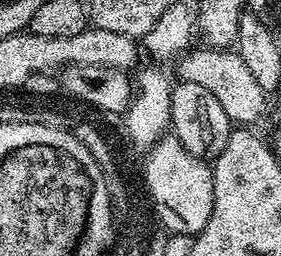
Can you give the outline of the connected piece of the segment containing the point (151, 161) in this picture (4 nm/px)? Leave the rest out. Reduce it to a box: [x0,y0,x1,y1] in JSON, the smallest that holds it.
[143,135,214,238]

